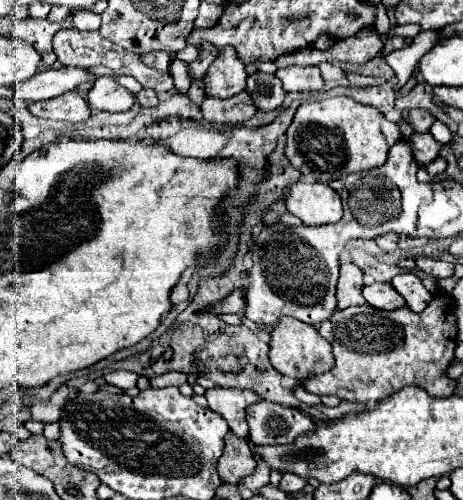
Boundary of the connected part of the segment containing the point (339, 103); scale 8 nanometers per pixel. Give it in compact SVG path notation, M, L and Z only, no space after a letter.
M333 97L333 99L321 99L321 101L305 101L297 109L293 123L287 129L285 155L291 161L291 165L303 175L313 177L319 183L329 183L333 179L345 179L349 173L367 171L383 165L387 161L387 151L399 139L401 139L401 131L397 123L387 121L375 107L355 103L353 99L347 99L347 97Z

